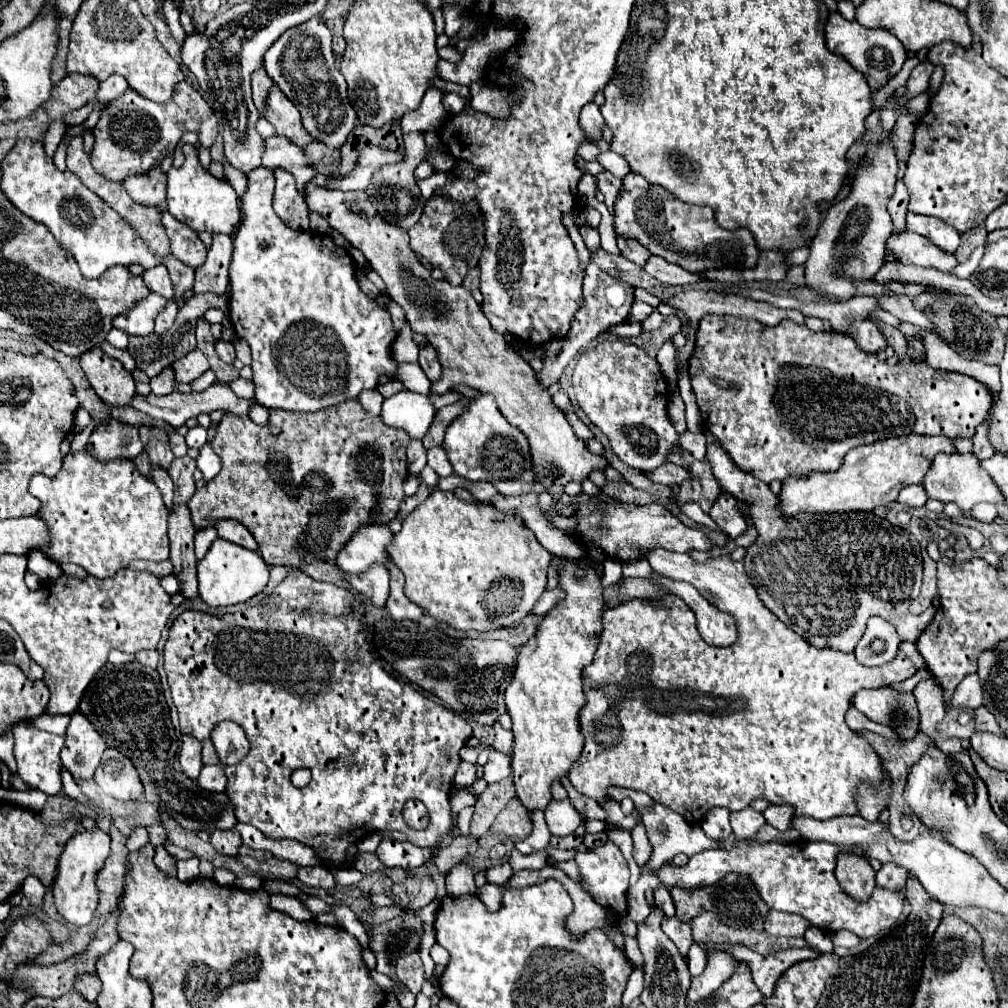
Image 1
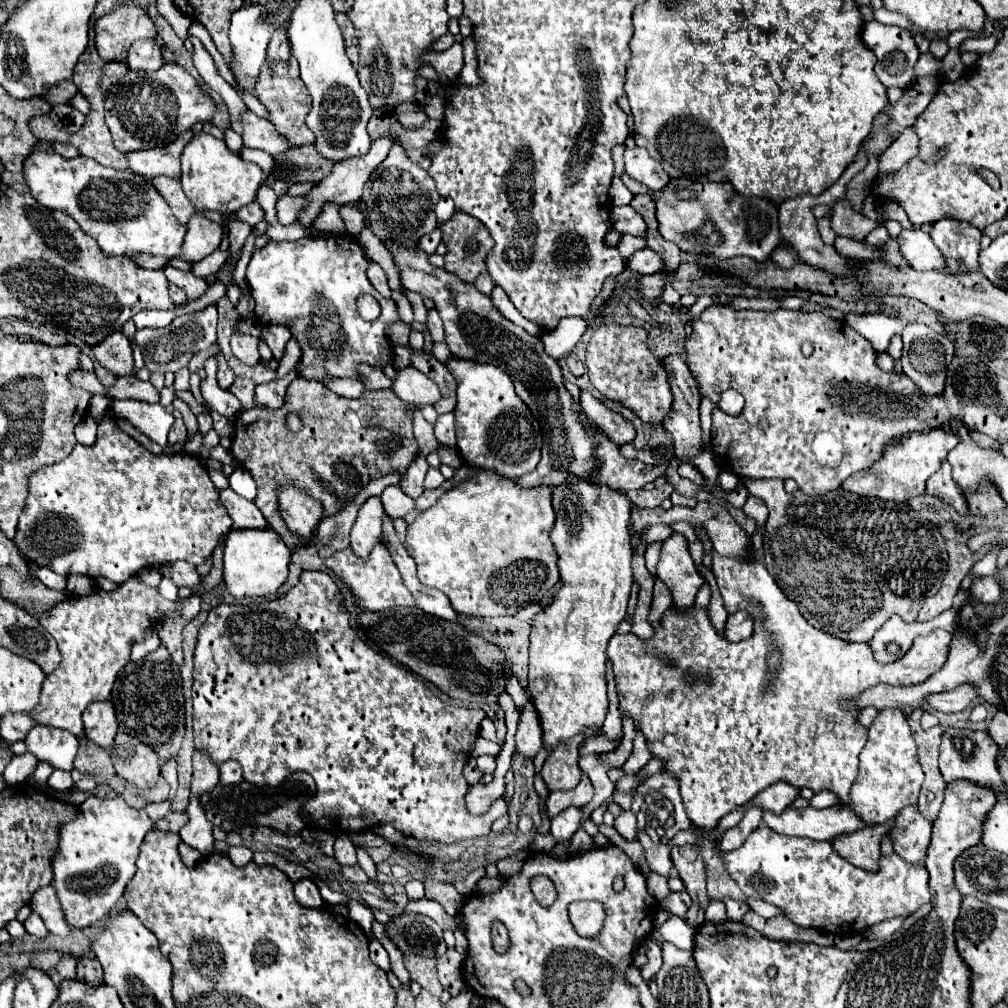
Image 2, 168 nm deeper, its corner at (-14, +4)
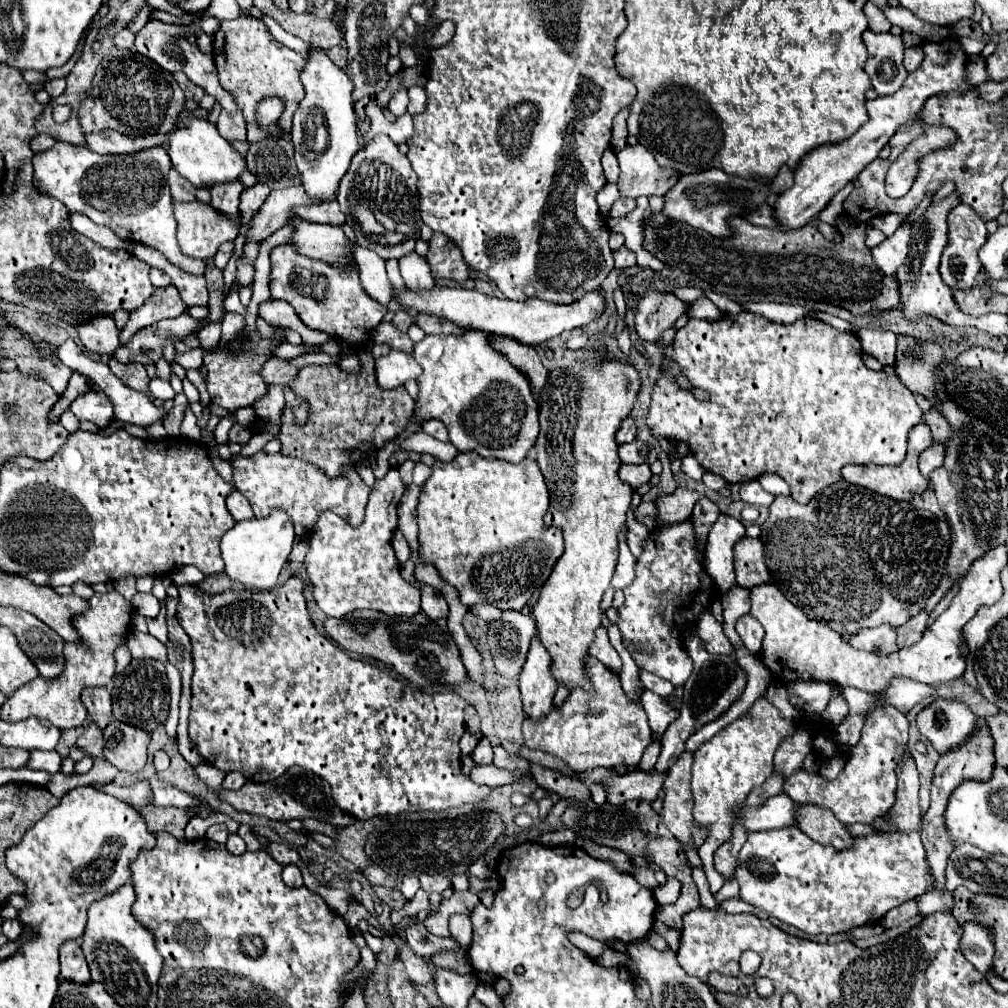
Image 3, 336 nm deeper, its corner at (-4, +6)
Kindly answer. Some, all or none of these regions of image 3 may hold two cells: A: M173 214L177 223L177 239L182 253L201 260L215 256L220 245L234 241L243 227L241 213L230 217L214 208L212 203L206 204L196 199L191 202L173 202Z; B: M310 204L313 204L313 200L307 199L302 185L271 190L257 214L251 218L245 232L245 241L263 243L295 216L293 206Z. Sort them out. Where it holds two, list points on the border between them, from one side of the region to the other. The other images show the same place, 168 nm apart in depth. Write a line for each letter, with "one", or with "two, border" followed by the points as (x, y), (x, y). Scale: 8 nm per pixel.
A: one
B: one

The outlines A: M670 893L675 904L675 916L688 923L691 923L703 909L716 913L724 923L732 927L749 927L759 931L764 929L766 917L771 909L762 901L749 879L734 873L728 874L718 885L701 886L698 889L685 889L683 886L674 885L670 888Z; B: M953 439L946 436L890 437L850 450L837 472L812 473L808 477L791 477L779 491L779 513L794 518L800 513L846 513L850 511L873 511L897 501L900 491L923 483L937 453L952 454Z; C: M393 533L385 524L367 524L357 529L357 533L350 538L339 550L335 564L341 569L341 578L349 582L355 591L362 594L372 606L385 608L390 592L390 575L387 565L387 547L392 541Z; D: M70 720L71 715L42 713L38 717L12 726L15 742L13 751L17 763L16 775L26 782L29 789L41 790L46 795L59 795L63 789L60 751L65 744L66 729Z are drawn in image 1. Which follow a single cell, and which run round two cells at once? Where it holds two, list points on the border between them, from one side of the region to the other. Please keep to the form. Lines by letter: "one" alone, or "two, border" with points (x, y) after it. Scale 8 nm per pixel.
A: one
B: one
C: two, border (385, 566), (375, 562), (361, 573), (341, 571)
D: two, border (26, 721), (33, 727), (64, 736)

